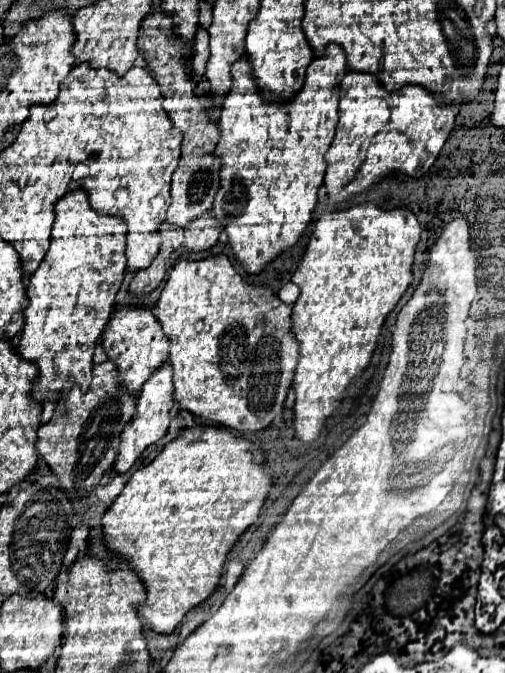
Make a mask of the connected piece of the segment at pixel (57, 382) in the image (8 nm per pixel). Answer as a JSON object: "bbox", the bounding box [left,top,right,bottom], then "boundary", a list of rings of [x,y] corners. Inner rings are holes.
{"bbox":[17,190,127,402],"boundary":[[[83,190],[69,192],[61,198],[61,202],[55,204],[55,224],[51,232],[51,246],[35,270],[35,274],[29,278],[27,284],[27,298],[29,306],[23,312],[23,330],[19,338],[17,352],[21,358],[33,362],[37,366],[37,380],[33,384],[31,396],[35,396],[35,402],[59,402],[61,394],[65,390],[71,390],[73,386],[79,386],[83,390],[91,384],[91,358],[97,338],[101,336],[115,304],[115,296],[121,288],[123,276],[125,276],[125,238],[127,238],[127,224],[119,216],[105,216],[95,212],[89,202],[87,194]]]}

